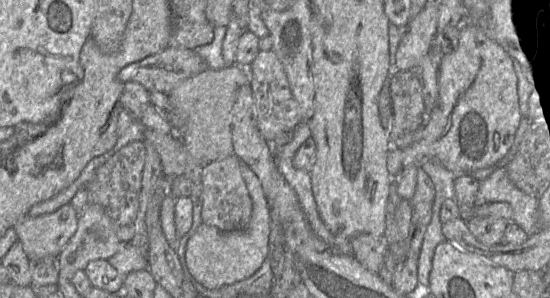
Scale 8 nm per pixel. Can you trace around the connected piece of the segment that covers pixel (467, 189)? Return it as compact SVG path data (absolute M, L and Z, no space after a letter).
M496 164L475 170L471 173L456 176L454 180L455 199L463 219L466 220L475 207L475 198L480 181L489 177L498 167L499 165Z

